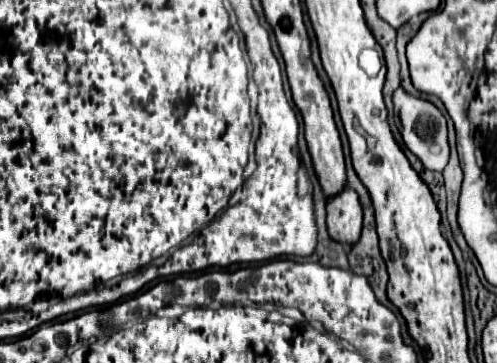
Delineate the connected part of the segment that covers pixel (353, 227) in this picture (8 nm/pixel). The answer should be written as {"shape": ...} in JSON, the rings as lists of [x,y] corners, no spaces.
{"shape":[[[349,185],[327,199],[327,229],[329,235],[339,243],[355,243],[361,235],[363,209],[355,189]]]}

